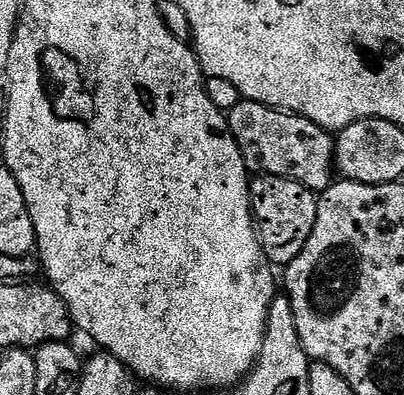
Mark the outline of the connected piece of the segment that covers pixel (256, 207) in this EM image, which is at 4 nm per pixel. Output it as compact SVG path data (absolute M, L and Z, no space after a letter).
M263 175L251 178L250 192L252 194L252 220L256 223L256 235L260 238L260 248L264 250L265 258L273 266L287 266L288 262L294 260L302 251L302 247L314 227L317 194L297 181L291 181L285 177L266 177Z

